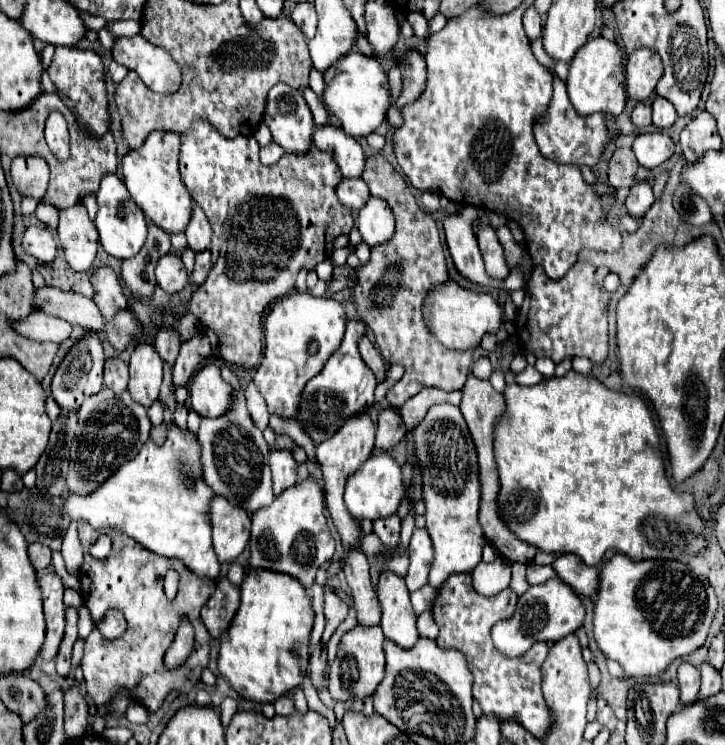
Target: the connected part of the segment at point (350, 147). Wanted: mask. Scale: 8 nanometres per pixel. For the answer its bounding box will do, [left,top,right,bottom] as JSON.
[312,124,364,178]

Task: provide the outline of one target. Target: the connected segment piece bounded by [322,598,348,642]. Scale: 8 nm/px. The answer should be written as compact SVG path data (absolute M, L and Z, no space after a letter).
M326 598L324 602L324 616L326 616L326 630L322 634L322 640L328 642L330 636L334 634L334 630L344 622L344 618L348 616L348 606L340 600L334 598Z

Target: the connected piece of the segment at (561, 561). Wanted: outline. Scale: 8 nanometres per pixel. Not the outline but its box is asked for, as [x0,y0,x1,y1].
[554,554,600,598]

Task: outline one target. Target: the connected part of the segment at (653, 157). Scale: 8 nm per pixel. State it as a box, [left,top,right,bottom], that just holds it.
[632,132,674,168]

